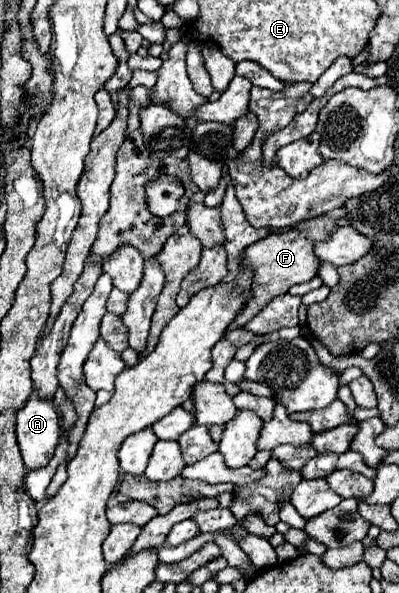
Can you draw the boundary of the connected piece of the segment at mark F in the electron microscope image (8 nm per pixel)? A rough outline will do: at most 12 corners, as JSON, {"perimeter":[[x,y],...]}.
{"perimeter":[[327,215],[307,229],[271,233],[243,253],[253,299],[229,325],[245,327],[291,285],[317,275],[313,245],[339,227]]}

